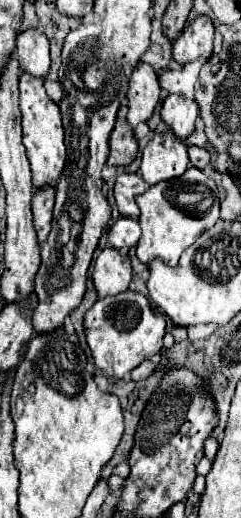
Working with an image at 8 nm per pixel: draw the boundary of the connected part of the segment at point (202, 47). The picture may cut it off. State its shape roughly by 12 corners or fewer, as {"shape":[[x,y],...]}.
{"shape":[[197,16],[173,42],[187,64],[213,54],[213,22]]}

